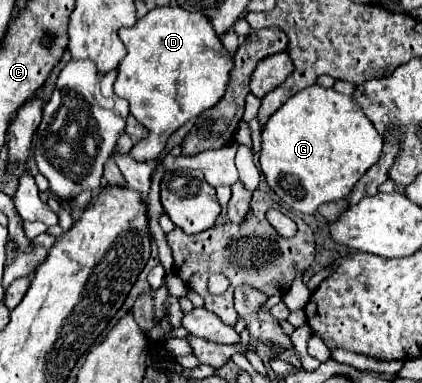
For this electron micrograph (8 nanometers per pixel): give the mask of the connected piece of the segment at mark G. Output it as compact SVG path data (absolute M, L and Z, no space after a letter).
M310 86L270 116L262 132L260 166L268 186L284 206L300 214L314 214L322 204L348 196L380 154L380 134L352 96Z

